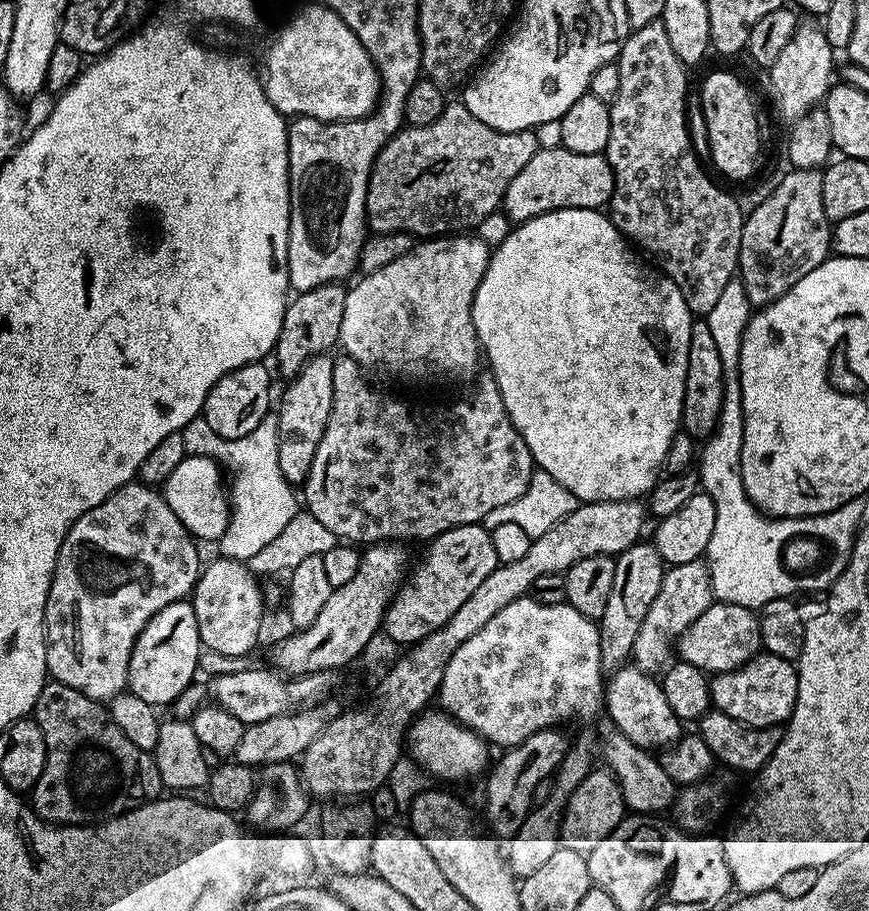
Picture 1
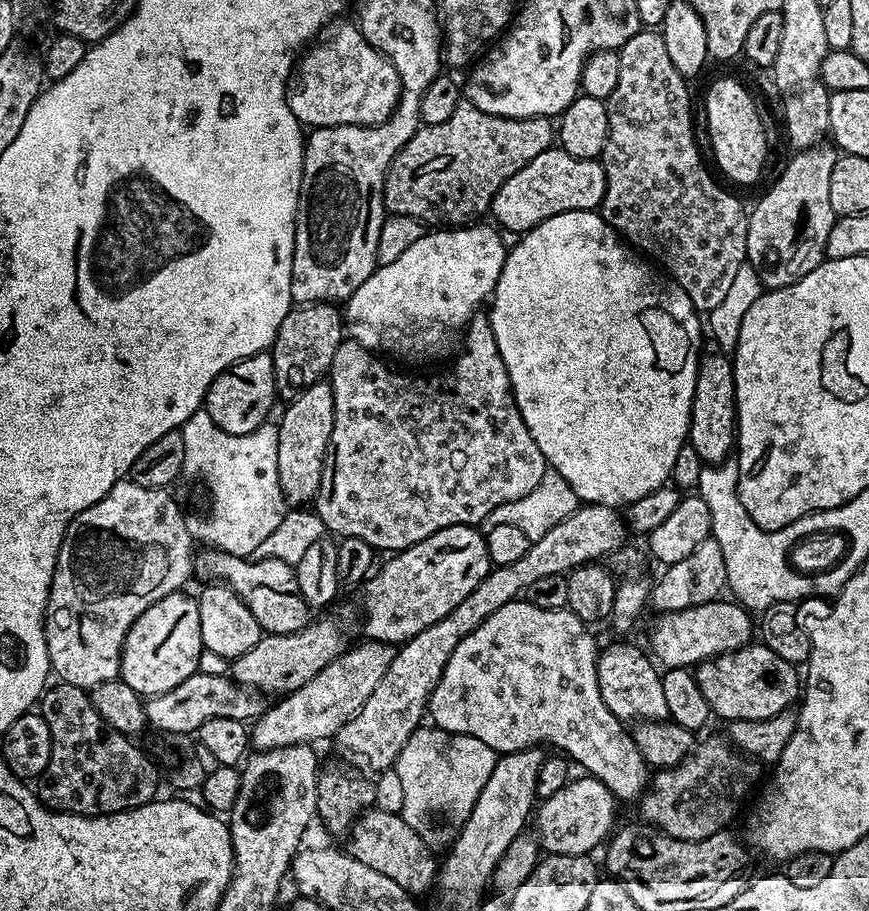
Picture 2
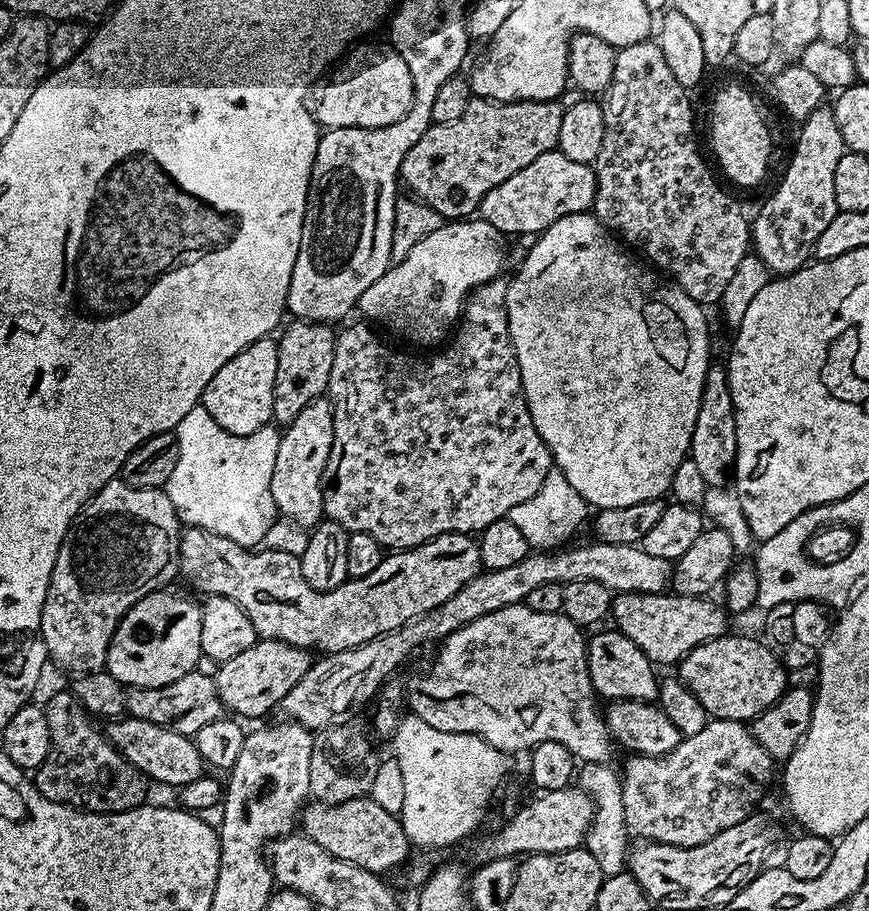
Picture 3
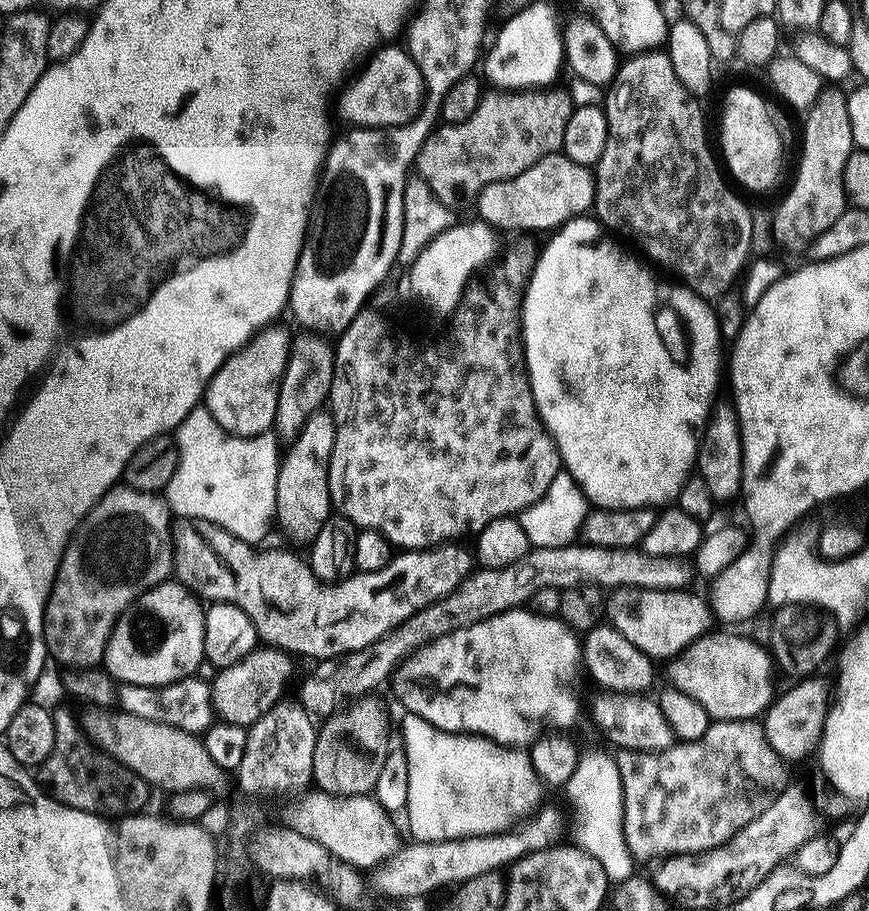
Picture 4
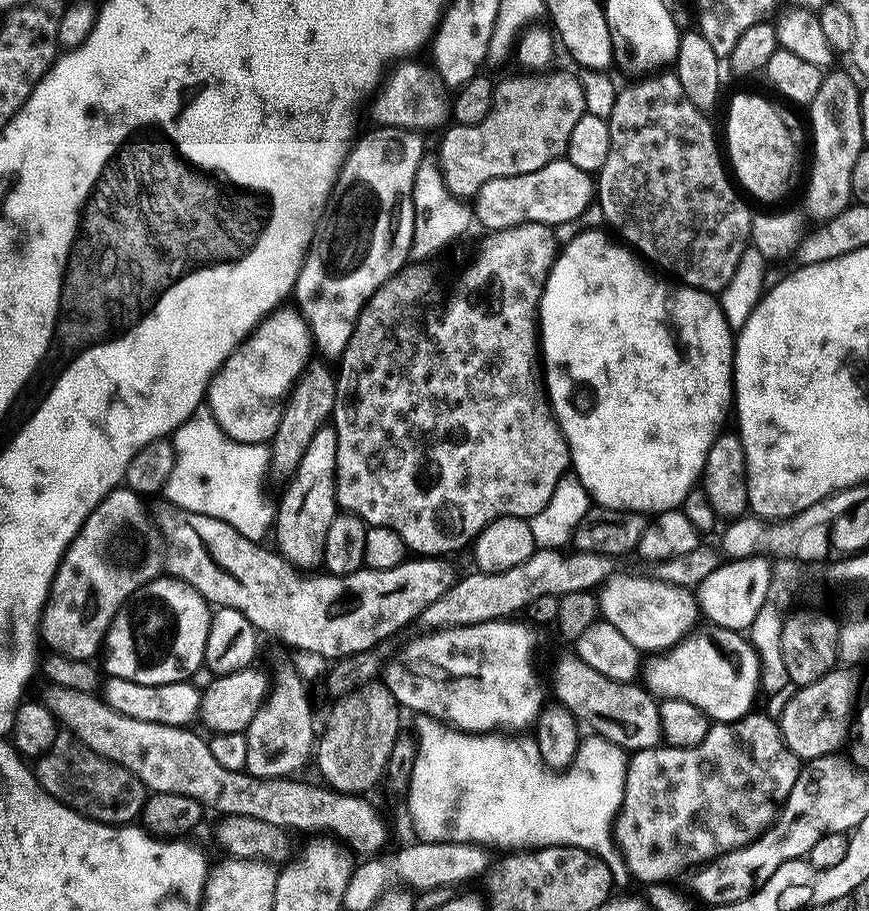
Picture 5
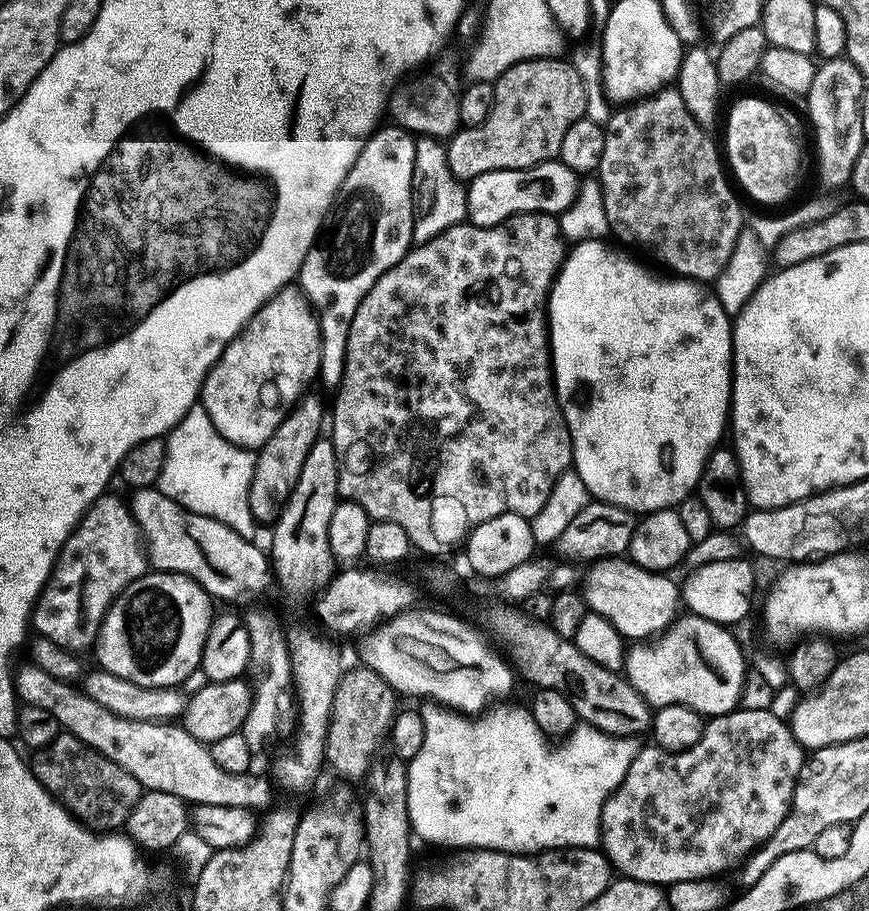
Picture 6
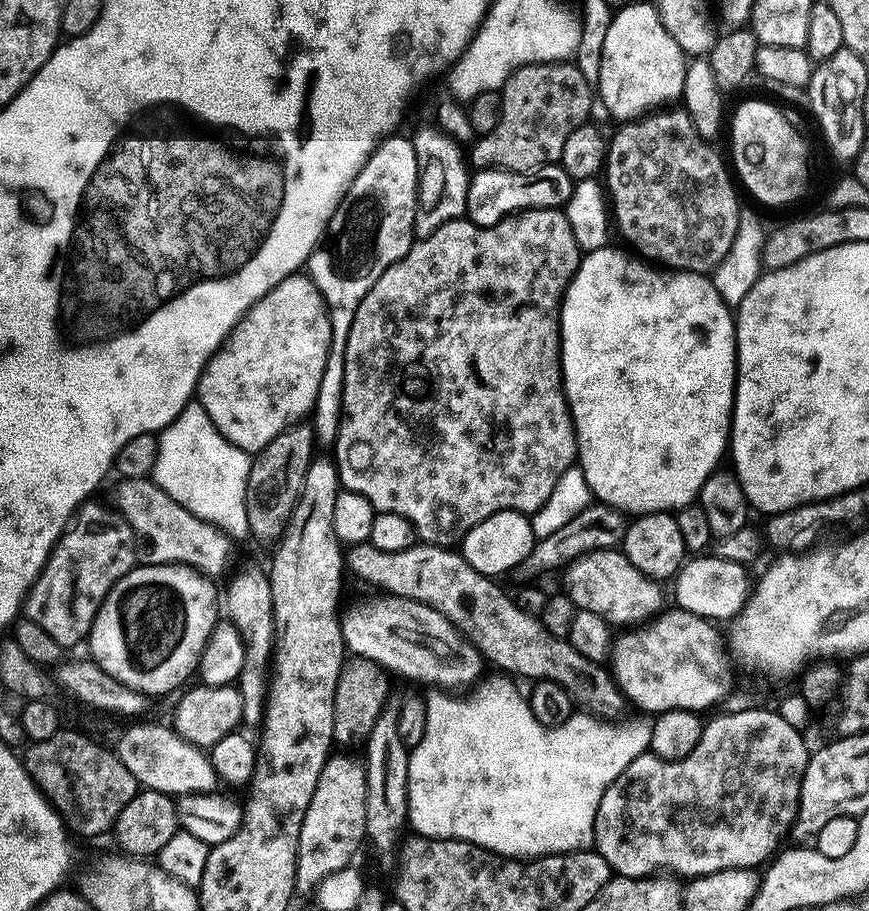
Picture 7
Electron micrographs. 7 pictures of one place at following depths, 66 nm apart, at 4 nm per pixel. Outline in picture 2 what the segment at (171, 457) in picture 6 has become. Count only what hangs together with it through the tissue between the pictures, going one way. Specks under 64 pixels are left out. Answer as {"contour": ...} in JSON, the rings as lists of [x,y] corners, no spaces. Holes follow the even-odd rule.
{"contour":[[[207,410],[190,414],[190,418],[179,429],[182,442],[186,442],[186,458],[183,475],[197,476],[204,483],[208,496],[212,499],[212,513],[208,520],[200,524],[200,532],[204,535],[204,544],[218,548],[235,556],[251,557],[252,551],[282,522],[286,511],[286,501],[282,494],[282,486],[278,482],[278,427],[275,423],[260,424],[250,434],[226,434],[210,418]]]}

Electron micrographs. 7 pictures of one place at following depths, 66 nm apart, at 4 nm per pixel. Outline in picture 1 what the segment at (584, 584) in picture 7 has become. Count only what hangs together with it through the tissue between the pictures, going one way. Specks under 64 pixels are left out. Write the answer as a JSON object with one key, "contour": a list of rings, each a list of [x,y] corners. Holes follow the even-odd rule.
{"contour":[[[713,602],[706,611],[678,637],[679,659],[698,666],[706,674],[741,668],[761,651],[760,617],[753,609]]]}

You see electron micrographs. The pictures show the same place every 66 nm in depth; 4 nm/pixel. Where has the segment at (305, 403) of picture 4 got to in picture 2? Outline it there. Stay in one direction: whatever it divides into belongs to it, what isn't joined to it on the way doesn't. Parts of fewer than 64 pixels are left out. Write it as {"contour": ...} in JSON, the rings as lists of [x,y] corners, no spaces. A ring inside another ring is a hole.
{"contour":[[[321,302],[318,304],[301,304],[293,306],[282,318],[282,326],[278,326],[278,334],[274,338],[272,347],[272,361],[274,362],[274,374],[276,375],[276,394],[281,401],[287,402],[309,388],[312,384],[319,384],[329,375],[334,354],[338,346],[346,339],[346,320],[335,303]]]}

